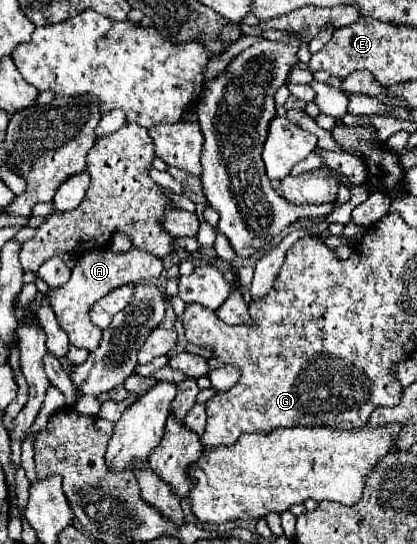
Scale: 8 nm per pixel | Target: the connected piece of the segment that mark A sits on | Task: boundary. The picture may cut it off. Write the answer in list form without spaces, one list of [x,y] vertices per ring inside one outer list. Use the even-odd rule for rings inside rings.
[[[97,248],[97,250],[89,250],[85,254],[79,256],[71,278],[65,286],[61,288],[51,288],[47,294],[47,302],[59,322],[59,326],[67,332],[69,342],[73,346],[85,348],[85,350],[93,350],[99,340],[101,340],[101,328],[93,326],[93,322],[89,322],[89,310],[91,306],[103,298],[107,292],[111,292],[113,288],[119,288],[123,284],[137,284],[138,282],[147,281],[149,279],[156,279],[159,274],[163,272],[163,262],[161,258],[133,248],[125,254],[115,254],[107,248]]]

